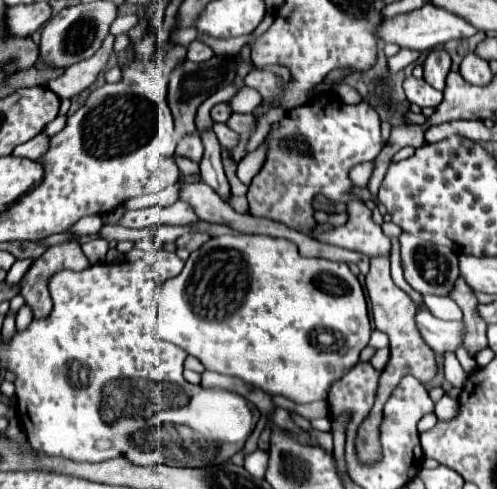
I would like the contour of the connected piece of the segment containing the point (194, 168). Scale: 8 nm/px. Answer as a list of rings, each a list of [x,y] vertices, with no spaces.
[[[174,154],[174,159],[182,175],[200,175],[200,169],[196,163],[192,163],[188,159],[180,159],[180,156],[176,154]]]

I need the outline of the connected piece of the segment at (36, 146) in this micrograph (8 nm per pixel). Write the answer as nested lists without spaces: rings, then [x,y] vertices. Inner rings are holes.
[[[40,133],[40,135],[36,135],[34,139],[30,139],[30,141],[26,141],[26,143],[20,143],[20,145],[14,149],[12,155],[16,155],[16,157],[26,157],[26,159],[36,161],[40,155],[44,155],[46,147],[48,147],[48,137]]]

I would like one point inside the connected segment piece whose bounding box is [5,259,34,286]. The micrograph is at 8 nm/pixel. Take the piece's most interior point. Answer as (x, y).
(14, 275)

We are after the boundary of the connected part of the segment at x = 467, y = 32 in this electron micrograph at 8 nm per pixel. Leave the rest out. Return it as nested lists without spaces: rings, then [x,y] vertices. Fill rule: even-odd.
[[[426,3],[424,7],[410,11],[410,13],[400,13],[394,15],[390,19],[384,19],[384,27],[380,27],[380,43],[396,43],[398,47],[406,47],[406,49],[414,49],[414,51],[428,51],[432,47],[438,47],[450,39],[462,39],[462,37],[470,37],[474,35],[476,29],[464,21],[458,15],[452,15],[444,9],[438,9],[430,3]]]

